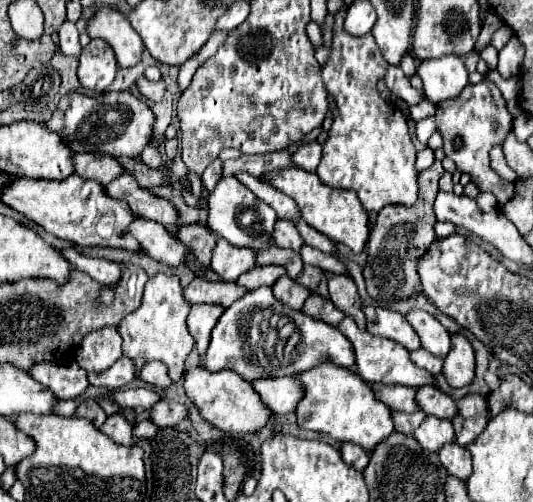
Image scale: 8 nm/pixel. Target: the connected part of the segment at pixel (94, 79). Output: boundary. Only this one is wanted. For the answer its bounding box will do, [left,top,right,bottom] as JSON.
[77,40,117,92]

